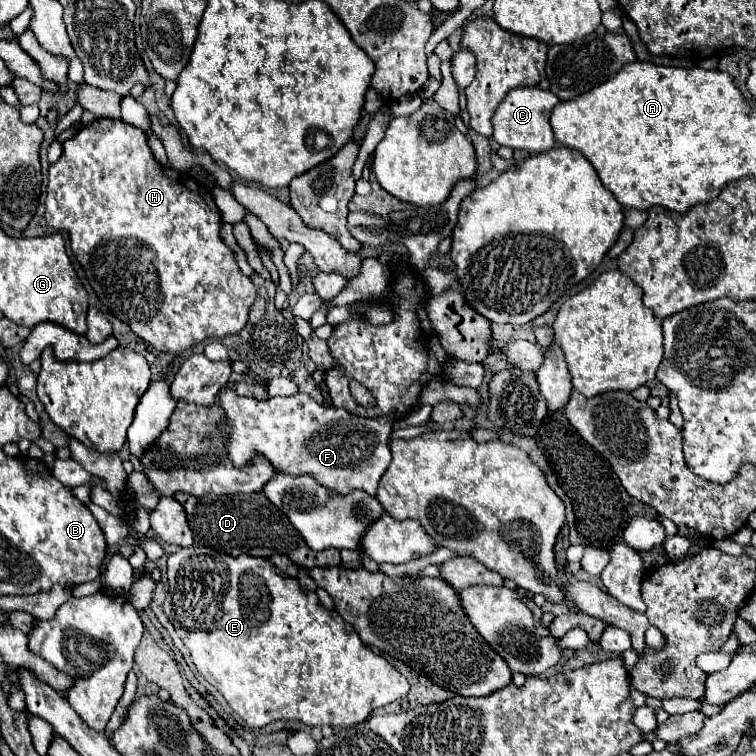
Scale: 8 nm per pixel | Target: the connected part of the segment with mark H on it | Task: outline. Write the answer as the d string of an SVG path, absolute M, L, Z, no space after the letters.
M94 120L92 124L80 128L70 140L64 142L64 152L60 156L60 160L56 164L50 166L48 170L48 196L46 196L46 222L52 224L58 230L66 230L70 234L70 248L74 252L74 258L80 262L80 266L86 272L86 278L90 282L90 286L94 288L96 296L100 298L100 302L118 318L118 320L126 320L126 324L132 328L132 332L136 336L140 336L146 344L154 346L158 352L168 352L168 354L180 354L196 344L200 344L206 338L222 338L222 336L230 336L240 332L246 326L248 320L248 310L256 298L256 290L254 284L250 282L248 276L244 276L236 262L234 262L234 254L232 250L222 242L220 238L220 212L214 204L214 198L210 194L210 190L202 184L196 182L196 178L192 178L190 174L182 174L170 168L160 166L148 144L146 144L146 134L136 128L136 126L128 126L122 120Z

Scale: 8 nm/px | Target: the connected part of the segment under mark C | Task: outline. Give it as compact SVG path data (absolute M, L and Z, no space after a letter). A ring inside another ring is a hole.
M538 86L514 88L506 94L500 102L496 112L492 114L492 138L500 146L508 146L512 150L528 150L528 152L546 152L556 146L552 126L550 126L550 112L560 100L550 92Z

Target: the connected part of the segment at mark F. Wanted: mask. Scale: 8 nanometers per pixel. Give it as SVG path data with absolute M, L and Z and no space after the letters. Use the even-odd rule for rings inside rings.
M224 388L218 394L218 404L226 416L228 438L224 440L224 446L234 466L244 468L252 464L256 456L262 456L278 474L308 474L332 494L364 490L366 494L376 496L378 480L390 464L388 438L394 418L348 414L348 410L336 406L318 404L310 394L302 392L256 400L238 396L232 388Z

